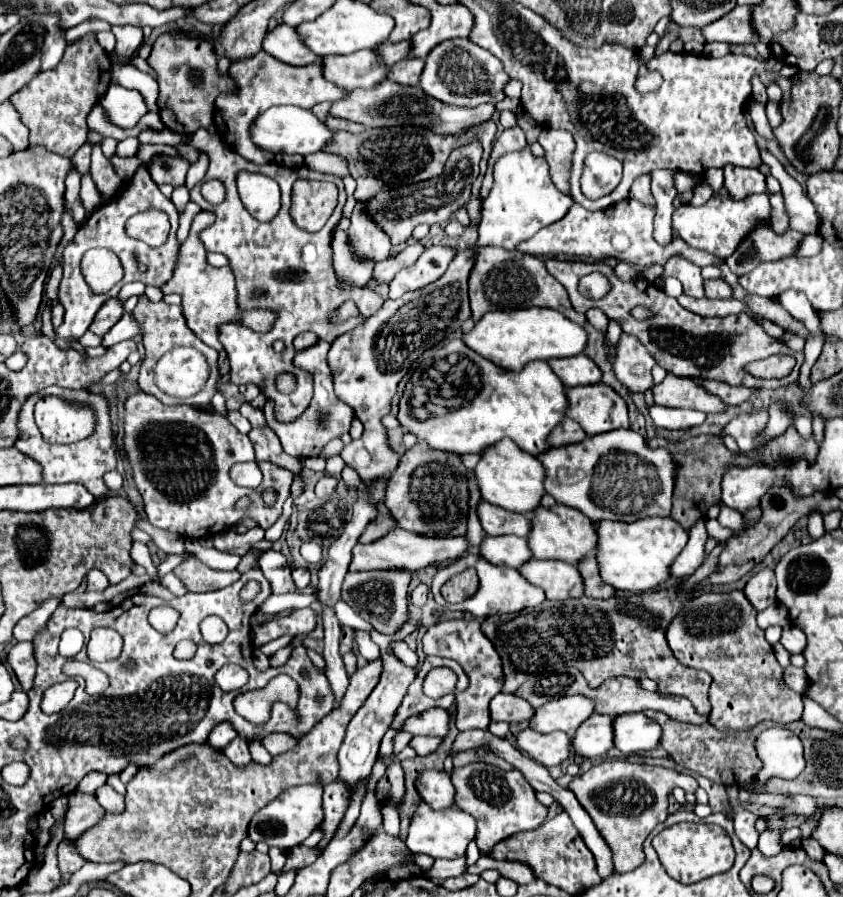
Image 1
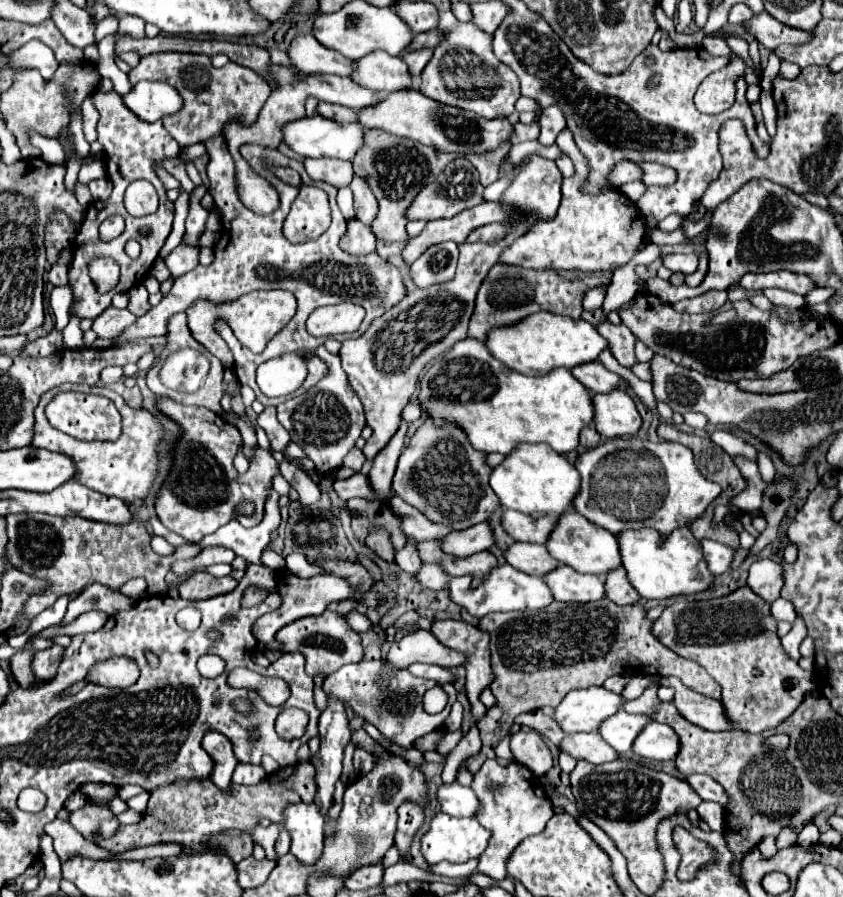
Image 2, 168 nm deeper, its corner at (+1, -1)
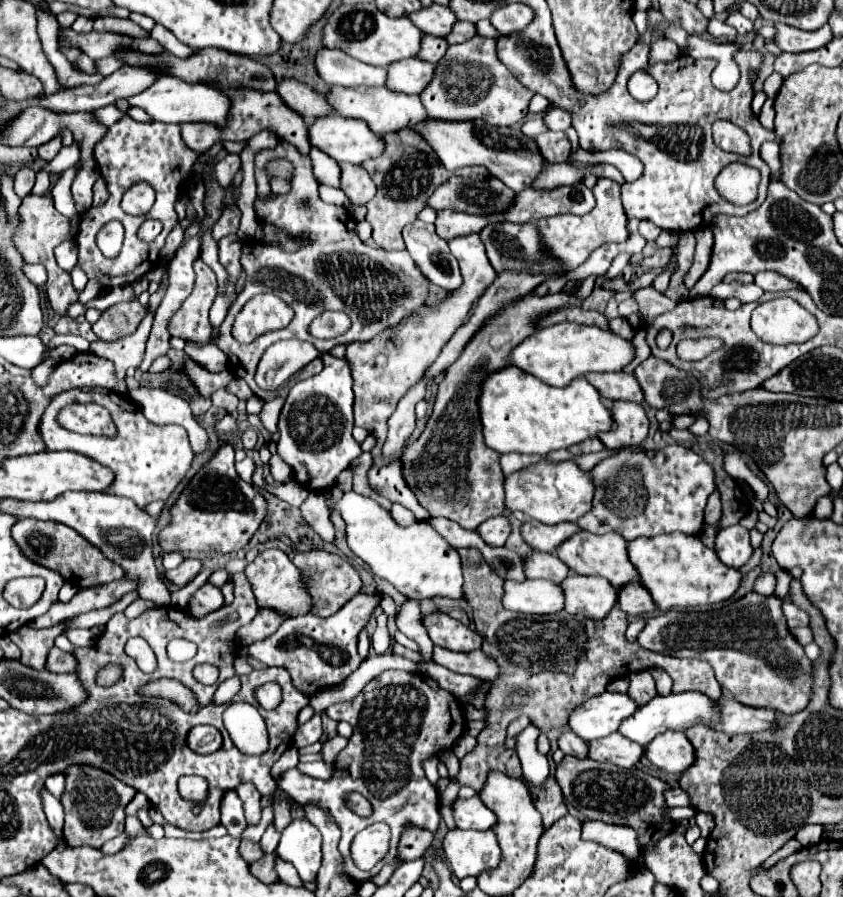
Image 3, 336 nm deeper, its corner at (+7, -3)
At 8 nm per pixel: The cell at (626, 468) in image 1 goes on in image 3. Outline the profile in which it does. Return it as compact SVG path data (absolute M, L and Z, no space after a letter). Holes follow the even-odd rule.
M668 444L652 456L646 452L622 448L614 456L600 460L588 474L594 484L594 504L590 512L582 520L578 520L578 526L594 534L618 532L626 540L634 540L636 536L652 538L652 536L670 534L676 530L686 534L700 534L704 524L706 500L716 490L712 468L696 452L692 452L688 446L682 446L682 444Z

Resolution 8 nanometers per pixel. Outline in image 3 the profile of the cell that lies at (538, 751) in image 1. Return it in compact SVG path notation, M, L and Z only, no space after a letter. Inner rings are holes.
M618 732L604 736L602 740L590 740L588 748L590 748L590 756L588 756L590 760L612 762L622 768L632 768L644 754L644 746L626 740Z

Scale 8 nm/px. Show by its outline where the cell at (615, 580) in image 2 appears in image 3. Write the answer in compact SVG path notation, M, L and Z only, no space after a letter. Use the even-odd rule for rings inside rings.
M640 582L628 584L626 588L618 590L618 606L626 612L626 614L646 614L656 610L656 604L650 598L650 592L646 588L642 588Z

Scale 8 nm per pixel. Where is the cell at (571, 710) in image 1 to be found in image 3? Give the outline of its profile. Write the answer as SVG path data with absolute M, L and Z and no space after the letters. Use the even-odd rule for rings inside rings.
M602 692L578 706L568 718L568 728L574 730L582 740L608 736L618 730L620 722L636 712L636 702L628 694Z

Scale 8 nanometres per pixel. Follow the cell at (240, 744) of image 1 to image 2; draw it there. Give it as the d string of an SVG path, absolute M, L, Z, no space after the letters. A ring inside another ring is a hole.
M238 764L234 770L232 780L236 784L246 784L246 786L254 786L260 784L266 778L266 772L262 766L254 766L254 764Z

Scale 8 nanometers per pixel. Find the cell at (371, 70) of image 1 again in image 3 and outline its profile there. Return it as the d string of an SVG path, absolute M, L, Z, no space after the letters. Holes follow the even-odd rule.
M416 58L400 60L398 64L388 66L386 88L402 94L420 94L434 74L436 64L422 62Z

